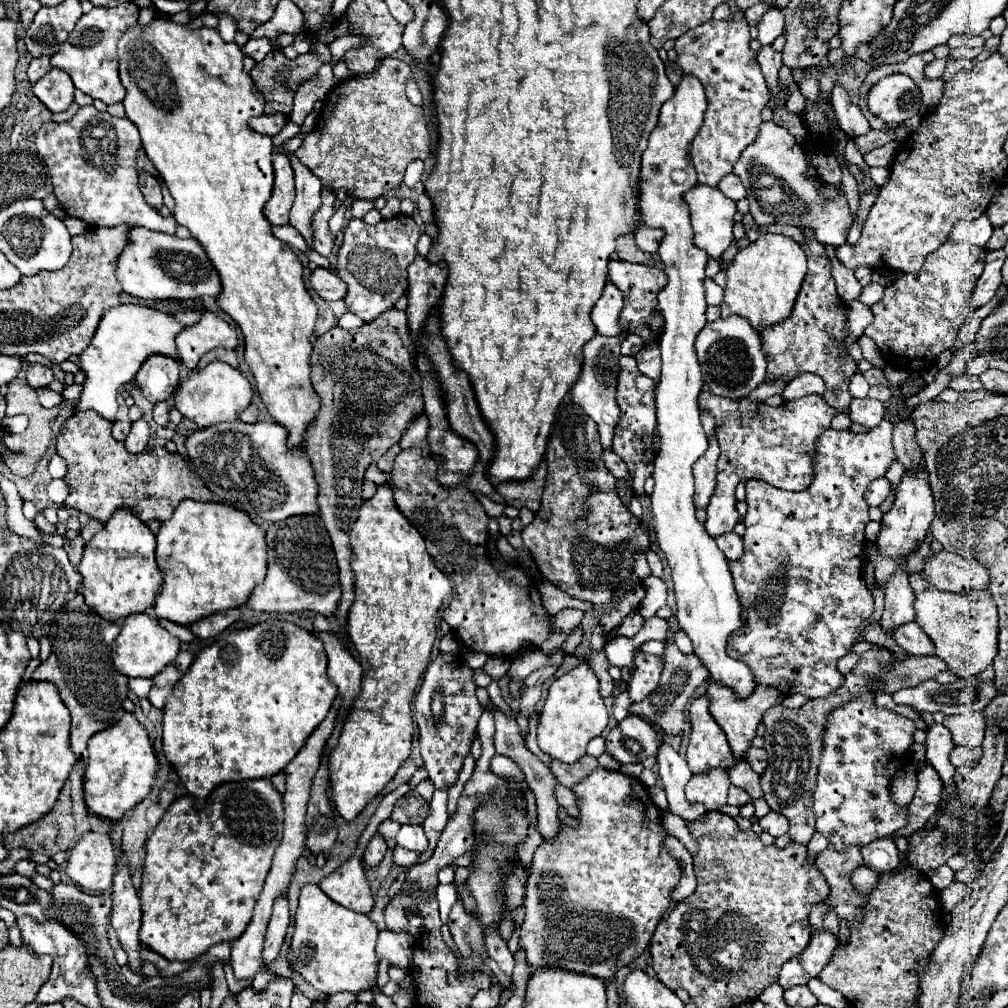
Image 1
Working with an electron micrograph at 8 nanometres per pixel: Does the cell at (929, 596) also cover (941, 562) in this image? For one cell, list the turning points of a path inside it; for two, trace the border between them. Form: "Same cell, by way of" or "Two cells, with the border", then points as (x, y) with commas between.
Two cells, with the border (920, 574), (921, 576), (926, 577), (926, 579), (934, 587), (937, 587), (940, 591), (947, 591), (952, 593), (965, 593), (971, 591), (987, 590)

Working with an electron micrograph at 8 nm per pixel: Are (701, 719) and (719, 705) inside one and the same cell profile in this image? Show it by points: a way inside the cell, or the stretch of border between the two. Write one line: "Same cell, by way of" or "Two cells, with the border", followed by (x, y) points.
Two cells, with the border (706, 694), (710, 700), (710, 713), (724, 730), (735, 760)

